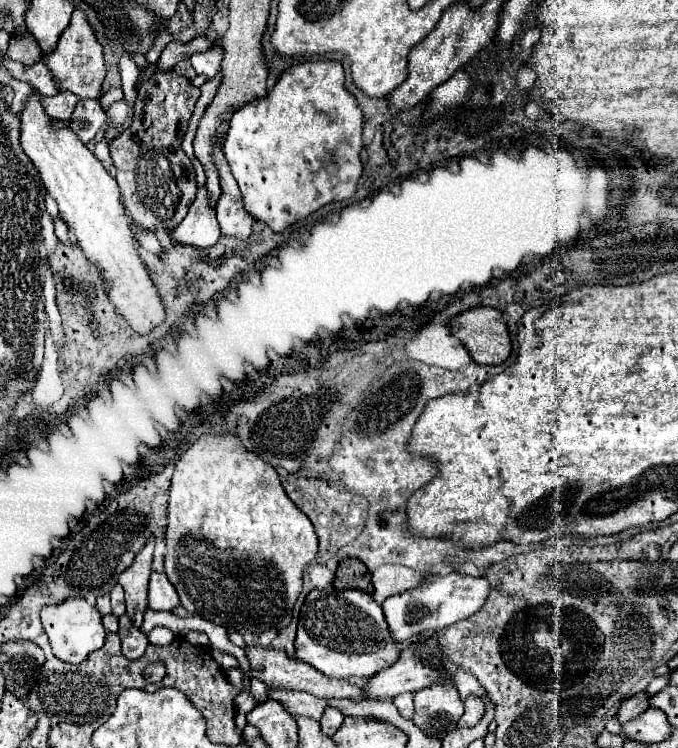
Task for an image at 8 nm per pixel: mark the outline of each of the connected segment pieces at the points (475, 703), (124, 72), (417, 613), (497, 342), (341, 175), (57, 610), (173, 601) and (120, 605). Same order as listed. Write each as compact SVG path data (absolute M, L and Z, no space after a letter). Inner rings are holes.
M477 695L467 697L465 699L465 713L459 719L459 727L473 727L473 725L477 725L481 721L483 713L485 713L485 701L481 697L477 697Z
M123 53L119 63L119 72L121 75L124 99L129 104L134 104L137 98L134 85L139 76L139 69L129 53Z
M453 571L445 577L431 575L419 587L393 595L393 597L387 597L381 603L381 607L383 607L385 621L389 625L393 639L397 643L401 643L417 633L437 631L437 629L449 627L457 621L469 619L485 605L485 599L489 597L489 587L491 585L485 577L469 577L469 575L461 575L457 571Z
M475 307L449 321L451 333L469 349L475 363L501 365L511 355L509 329L495 307Z
M305 61L287 69L265 99L247 103L231 117L223 153L241 189L245 211L275 233L283 233L323 205L345 201L357 191L357 181L363 173L363 163L359 159L363 149L363 113L343 81L345 73L339 61Z
M69 597L61 605L45 607L41 611L41 621L53 647L53 655L65 663L81 663L91 651L103 647L105 627L101 625L101 615L93 605L89 605L81 597Z
M151 573L149 607L155 611L171 611L179 605L179 595L165 573Z
M115 585L111 589L111 605L113 605L113 613L115 615L123 615L125 613L125 601L123 601L123 587Z

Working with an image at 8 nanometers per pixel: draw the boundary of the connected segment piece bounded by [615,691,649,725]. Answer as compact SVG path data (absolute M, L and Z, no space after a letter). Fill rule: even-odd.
M639 691L639 693L627 697L627 699L621 703L621 707L619 707L619 711L617 711L615 717L619 719L621 725L625 725L629 719L637 719L637 715L641 715L647 707L649 707L647 695L645 695L645 691Z

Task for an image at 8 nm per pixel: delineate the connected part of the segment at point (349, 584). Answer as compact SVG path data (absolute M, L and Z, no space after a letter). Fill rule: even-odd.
M345 559L339 563L333 585L335 589L361 589L365 593L373 593L369 569L359 559Z

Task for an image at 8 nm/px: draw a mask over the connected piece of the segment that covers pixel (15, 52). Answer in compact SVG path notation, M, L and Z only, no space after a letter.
M27 31L22 37L11 36L6 56L24 65L33 65L42 59L43 52L34 36Z

